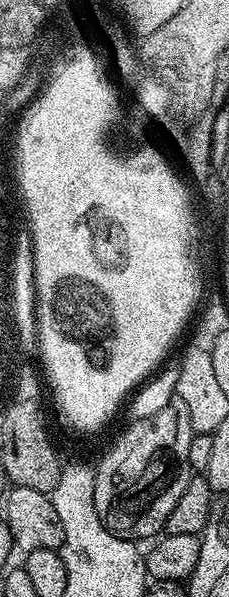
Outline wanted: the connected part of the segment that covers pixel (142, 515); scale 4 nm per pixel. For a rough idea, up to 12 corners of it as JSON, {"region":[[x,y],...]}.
{"region":[[176,398],[134,420],[95,464],[112,536],[164,529],[193,481]]}

